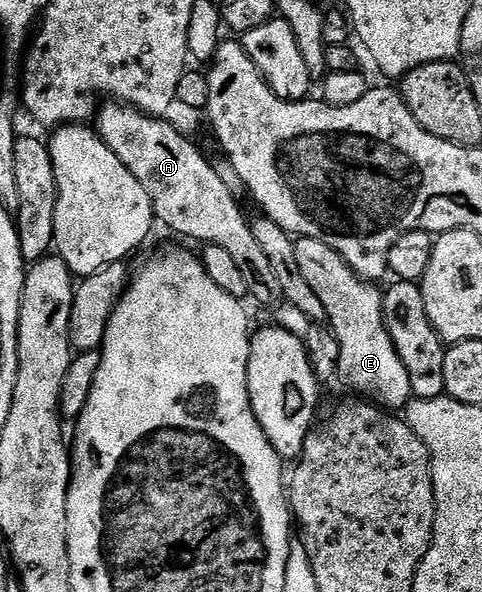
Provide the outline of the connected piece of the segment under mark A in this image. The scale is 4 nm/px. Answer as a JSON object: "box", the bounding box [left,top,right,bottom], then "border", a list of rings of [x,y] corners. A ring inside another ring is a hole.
{"box":[95,99,282,306],"border":[[[116,99],[106,101],[109,102],[106,105],[104,102],[95,114],[95,122],[97,121],[95,132],[103,139],[103,143],[107,143],[107,147],[111,151],[115,151],[115,155],[119,155],[119,163],[123,163],[123,167],[127,167],[127,171],[131,171],[131,175],[135,175],[135,179],[139,179],[139,183],[143,183],[147,195],[151,195],[154,218],[160,224],[162,221],[171,232],[178,233],[181,237],[190,237],[193,241],[201,241],[202,246],[218,245],[223,247],[223,251],[230,253],[231,259],[235,259],[235,263],[239,263],[239,271],[247,283],[248,296],[254,297],[261,305],[276,306],[282,300],[279,279],[275,276],[267,255],[263,255],[258,241],[255,240],[250,218],[248,216],[245,218],[245,213],[241,210],[242,202],[231,197],[222,180],[215,175],[210,158],[204,157],[169,122],[169,119],[151,117],[148,113],[143,113],[141,110],[133,108],[132,105]]]}

